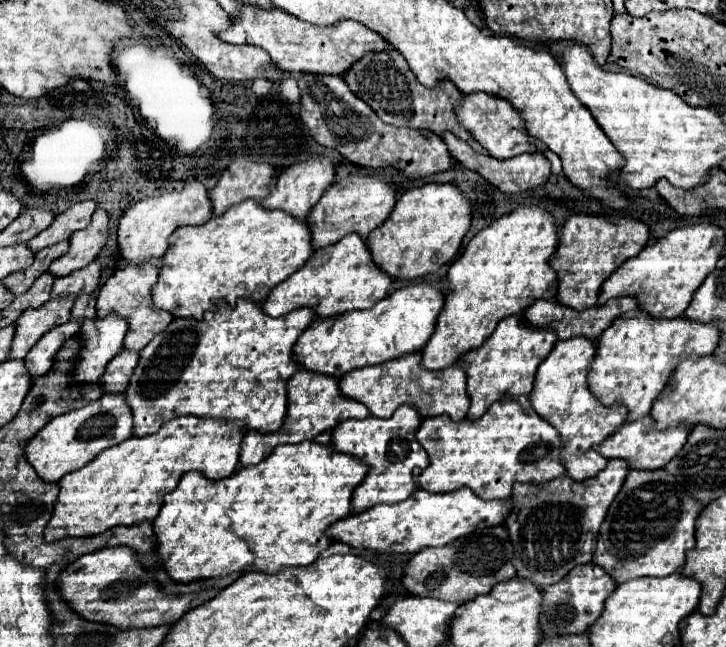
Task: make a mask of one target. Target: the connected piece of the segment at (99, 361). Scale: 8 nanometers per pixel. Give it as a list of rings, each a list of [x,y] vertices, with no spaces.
[[[110,314],[102,320],[96,318],[94,328],[90,328],[90,320],[82,322],[80,334],[84,340],[74,368],[74,380],[78,384],[92,384],[100,380],[106,364],[122,350],[126,330],[128,322],[116,314]]]

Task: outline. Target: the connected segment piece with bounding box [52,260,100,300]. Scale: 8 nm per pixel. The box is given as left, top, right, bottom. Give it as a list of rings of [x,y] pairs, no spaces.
[[[94,260],[82,270],[76,270],[64,278],[56,278],[52,286],[52,300],[64,294],[74,294],[74,296],[92,294],[98,286],[98,280],[100,280],[100,264],[98,260]]]

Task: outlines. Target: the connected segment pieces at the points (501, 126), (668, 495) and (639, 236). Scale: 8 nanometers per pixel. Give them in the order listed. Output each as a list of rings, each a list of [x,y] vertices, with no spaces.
[[[468,94],[464,96],[460,108],[456,108],[458,120],[472,132],[472,136],[498,160],[508,160],[520,154],[534,154],[534,152],[544,152],[546,144],[528,136],[524,130],[524,122],[520,118],[520,112],[510,106],[508,100],[488,96],[488,94]]]
[[[666,470],[628,472],[596,536],[592,564],[604,568],[618,584],[640,576],[670,576],[684,566],[686,550],[696,544],[694,524],[702,504],[692,500]]]
[[[574,214],[566,220],[558,232],[558,248],[550,256],[550,266],[558,274],[560,304],[568,304],[574,310],[592,308],[598,300],[602,282],[620,268],[622,260],[636,256],[648,242],[648,226],[628,216],[592,216]]]

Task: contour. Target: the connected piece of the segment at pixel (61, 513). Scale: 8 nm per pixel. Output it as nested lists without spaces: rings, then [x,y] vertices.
[[[180,416],[180,418],[166,422],[152,436],[130,438],[124,444],[118,444],[100,452],[84,468],[60,478],[58,482],[60,496],[52,512],[52,520],[44,528],[44,542],[56,542],[66,536],[86,538],[86,536],[96,536],[116,526],[132,526],[132,524],[140,524],[146,520],[154,520],[162,508],[162,502],[160,502],[162,496],[166,492],[172,492],[178,486],[182,474],[196,470],[204,474],[208,480],[230,476],[238,466],[238,448],[240,448],[242,438],[244,438],[244,432],[230,422],[206,420],[206,418],[196,418],[196,416]]]

